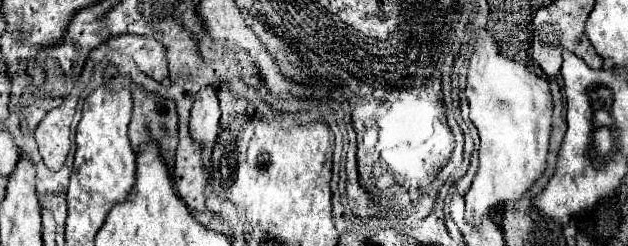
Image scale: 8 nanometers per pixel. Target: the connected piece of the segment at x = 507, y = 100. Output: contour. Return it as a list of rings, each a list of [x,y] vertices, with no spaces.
[[[478,31],[478,43],[474,55],[470,59],[468,69],[468,85],[466,97],[470,103],[470,119],[480,135],[480,167],[472,181],[470,191],[466,193],[466,219],[472,223],[480,223],[482,217],[490,213],[492,207],[506,205],[518,201],[544,173],[546,157],[548,157],[548,133],[552,127],[552,93],[548,81],[532,73],[526,65],[500,55],[496,43],[488,35],[488,31]]]

